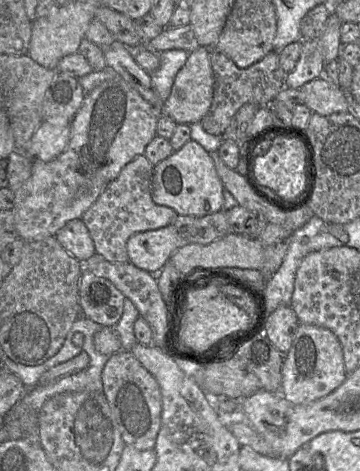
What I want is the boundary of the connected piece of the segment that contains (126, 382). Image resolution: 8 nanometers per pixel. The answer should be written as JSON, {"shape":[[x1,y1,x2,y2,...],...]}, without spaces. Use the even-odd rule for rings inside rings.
{"shape":[[124,349,109,356,101,376,103,393,120,426,124,443,140,451,154,449,162,410,160,387,155,378]]}

